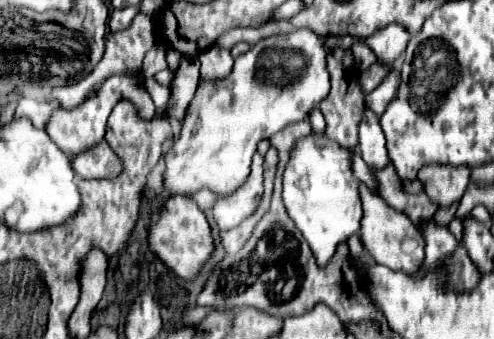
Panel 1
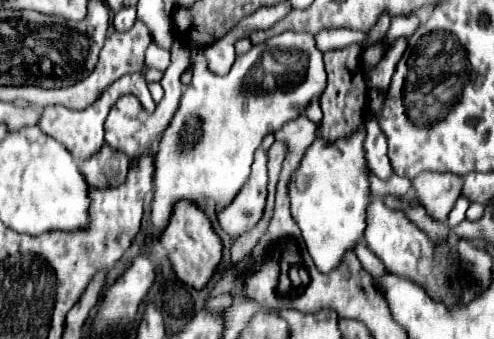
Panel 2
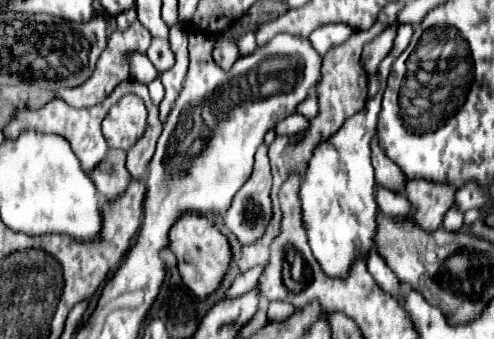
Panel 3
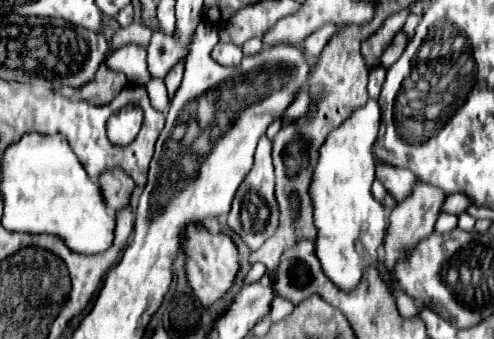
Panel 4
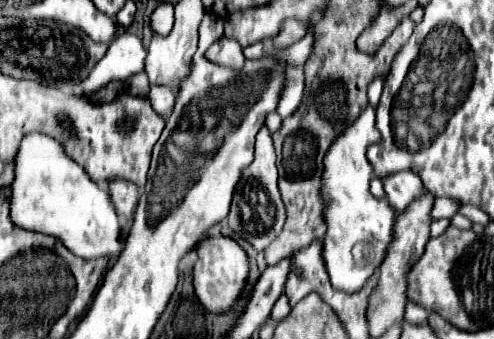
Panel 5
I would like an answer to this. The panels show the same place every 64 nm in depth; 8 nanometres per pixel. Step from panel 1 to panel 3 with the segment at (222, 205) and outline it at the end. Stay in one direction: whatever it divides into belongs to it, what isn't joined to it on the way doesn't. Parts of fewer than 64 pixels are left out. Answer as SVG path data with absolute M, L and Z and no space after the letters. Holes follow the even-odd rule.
M262 144L256 152L256 162L254 162L254 172L250 176L250 180L240 188L240 192L234 196L232 206L228 208L226 216L224 216L224 226L242 242L252 242L258 236L264 234L270 216L272 216L272 208L270 208L270 188L272 188L272 176L270 176L270 164L268 164L268 146Z

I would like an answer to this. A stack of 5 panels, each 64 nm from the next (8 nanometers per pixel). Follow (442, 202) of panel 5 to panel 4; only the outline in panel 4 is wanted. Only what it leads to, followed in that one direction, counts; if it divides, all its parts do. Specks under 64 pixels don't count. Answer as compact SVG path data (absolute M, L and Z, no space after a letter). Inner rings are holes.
M452 194L452 196L446 198L442 212L450 212L450 214L458 216L458 214L466 212L470 206L472 206L472 200L468 196L464 196L464 194Z

